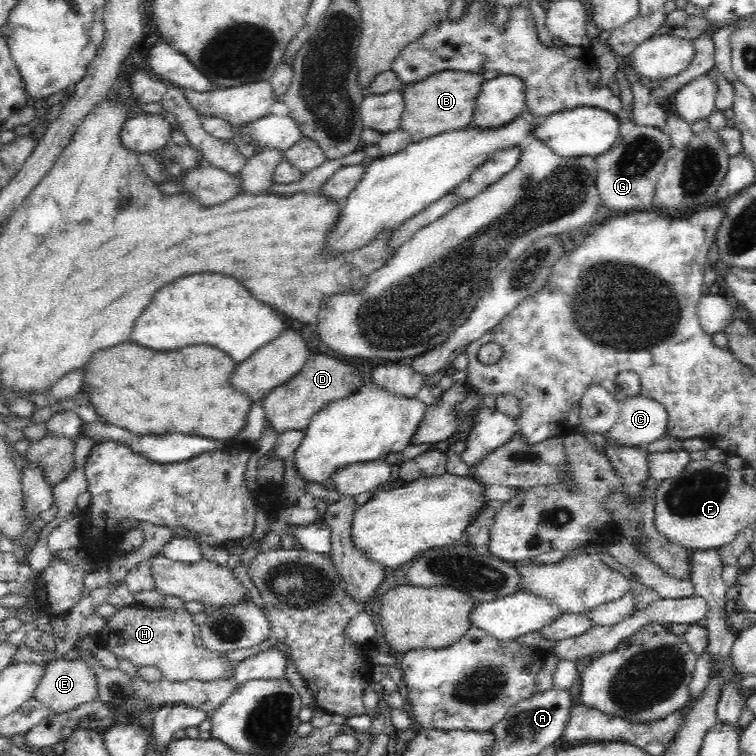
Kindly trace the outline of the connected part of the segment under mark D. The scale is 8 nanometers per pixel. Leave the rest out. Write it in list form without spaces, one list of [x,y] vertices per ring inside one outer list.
[[[310,354],[310,359],[300,372],[287,380],[286,384],[272,389],[262,399],[265,420],[271,424],[278,435],[288,430],[304,430],[308,426],[309,420],[318,411],[325,408],[331,401],[358,393],[362,384],[364,382],[356,368],[352,368],[336,358],[322,356],[322,354]]]

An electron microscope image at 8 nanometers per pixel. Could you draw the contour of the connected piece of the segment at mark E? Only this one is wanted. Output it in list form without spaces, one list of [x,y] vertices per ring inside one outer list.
[[[80,658],[52,660],[37,684],[34,698],[60,714],[97,698],[98,683],[93,670]]]

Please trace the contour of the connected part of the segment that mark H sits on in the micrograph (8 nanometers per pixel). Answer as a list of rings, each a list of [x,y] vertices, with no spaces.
[[[138,605],[118,608],[106,617],[105,627],[93,637],[100,648],[110,650],[120,660],[130,660],[134,666],[155,666],[166,680],[184,682],[196,679],[203,683],[232,678],[235,663],[222,657],[224,652],[214,652],[204,643],[200,628],[192,624],[192,616],[186,610],[150,610]]]

